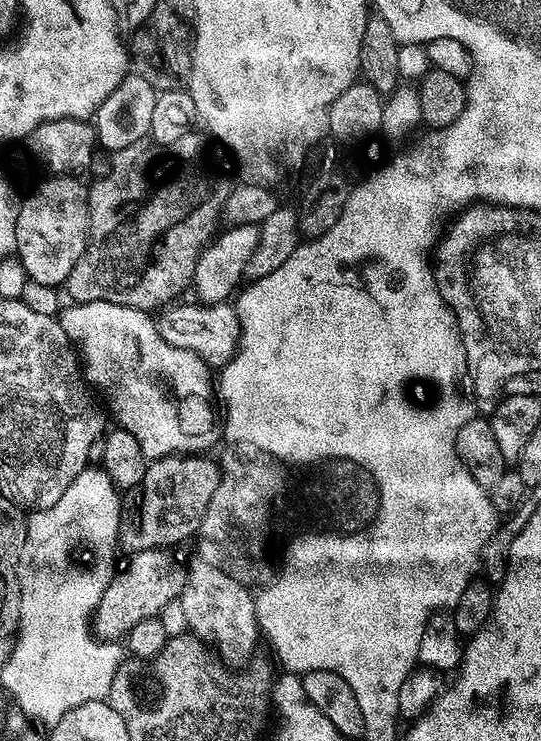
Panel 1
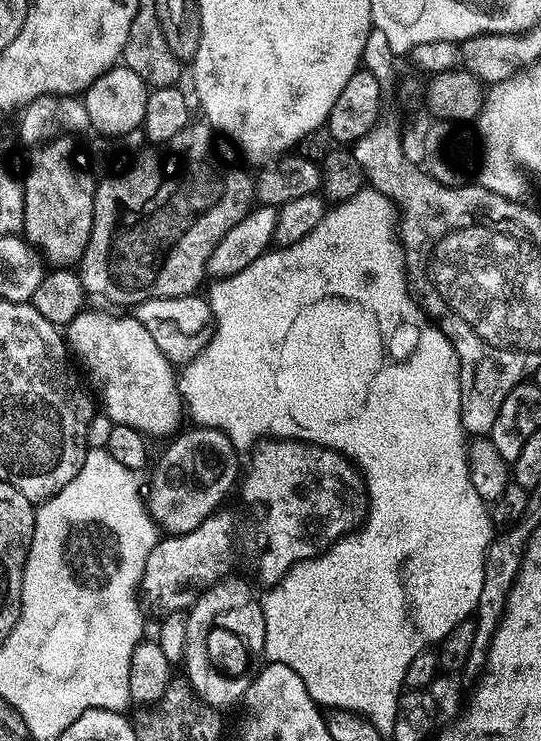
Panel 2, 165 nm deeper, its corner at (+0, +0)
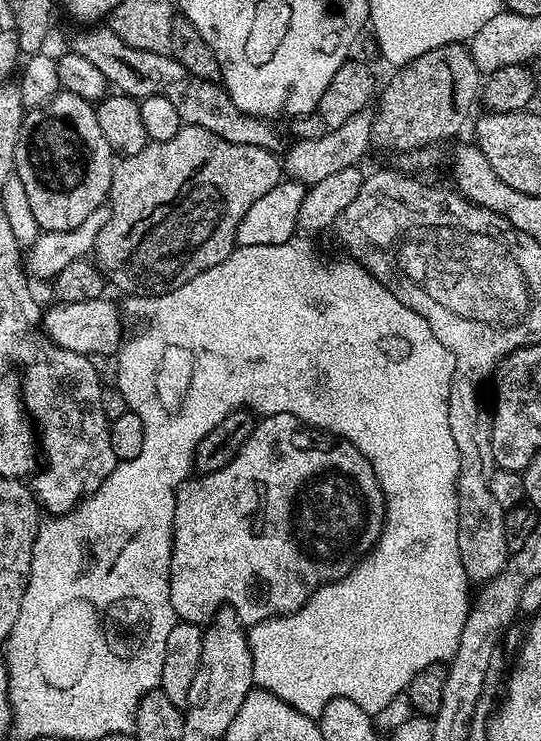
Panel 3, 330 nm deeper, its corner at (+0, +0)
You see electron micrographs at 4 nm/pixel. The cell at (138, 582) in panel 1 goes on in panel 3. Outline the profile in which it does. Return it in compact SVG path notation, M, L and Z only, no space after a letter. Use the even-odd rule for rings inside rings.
M274 414L273 416L263 417L257 423L256 428L246 438L246 442L242 447L236 451L236 456L226 466L222 466L217 472L209 472L201 475L197 478L189 478L180 485L180 488L176 492L176 505L174 506L174 526L172 527L172 561L170 562L170 602L172 608L175 610L177 617L181 621L186 623L194 623L201 626L207 625L208 621L213 616L217 615L225 606L232 609L236 613L236 619L245 626L251 626L262 622L263 620L269 620L272 616L285 616L287 612L296 612L300 609L307 600L310 599L313 594L322 586L332 584L336 580L340 580L346 574L350 574L350 570L356 567L369 552L372 551L372 547L378 542L378 538L382 534L384 529L384 518L386 515L386 509L384 506L384 492L380 489L380 483L378 478L374 474L374 470L370 466L370 462L363 456L360 451L354 447L348 440L341 440L339 436L333 436L323 430L313 430L304 424L298 418L294 418L294 414Z

